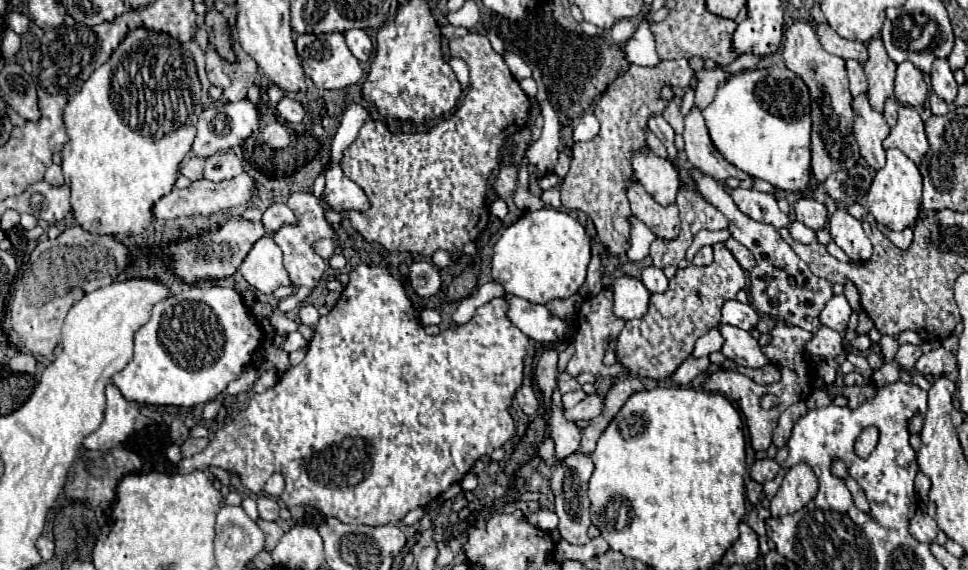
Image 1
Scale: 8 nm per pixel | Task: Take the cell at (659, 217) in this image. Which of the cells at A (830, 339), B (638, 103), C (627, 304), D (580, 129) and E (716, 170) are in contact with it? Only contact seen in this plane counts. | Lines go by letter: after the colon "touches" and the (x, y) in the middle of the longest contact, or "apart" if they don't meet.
A: apart
B: touches (626, 195)
C: apart
D: apart
E: apart

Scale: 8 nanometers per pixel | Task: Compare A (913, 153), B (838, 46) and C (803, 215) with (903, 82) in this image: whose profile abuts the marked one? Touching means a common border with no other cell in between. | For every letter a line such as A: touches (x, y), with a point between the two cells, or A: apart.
A: touches (911, 106)
B: apart
C: apart

